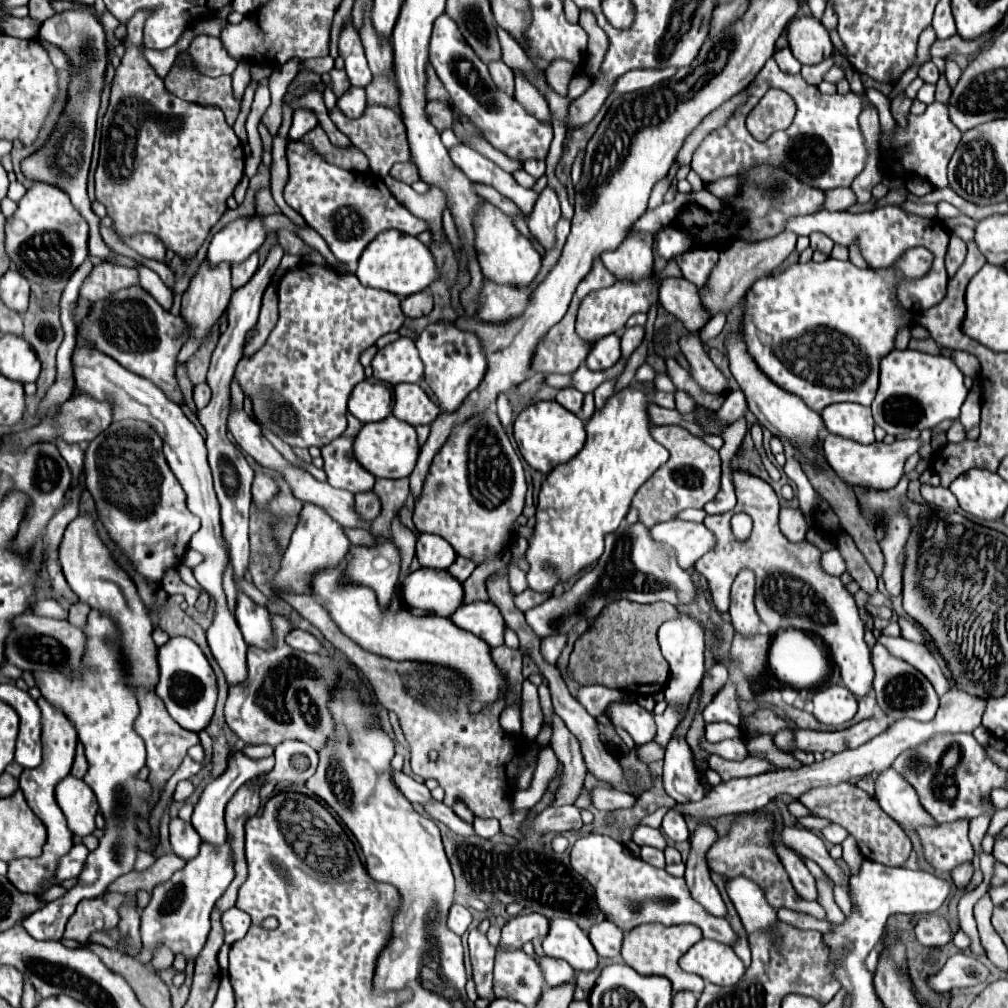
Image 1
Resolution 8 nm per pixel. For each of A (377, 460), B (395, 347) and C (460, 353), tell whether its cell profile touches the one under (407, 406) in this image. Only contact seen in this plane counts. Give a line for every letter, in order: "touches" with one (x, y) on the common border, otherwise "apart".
A: touches (402, 420)
B: touches (406, 382)
C: touches (437, 404)

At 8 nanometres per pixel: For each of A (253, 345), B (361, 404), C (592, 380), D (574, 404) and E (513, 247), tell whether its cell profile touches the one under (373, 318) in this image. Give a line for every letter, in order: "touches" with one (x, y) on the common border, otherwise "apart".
A: touches (273, 327)
B: touches (351, 391)
C: apart
D: apart
E: apart

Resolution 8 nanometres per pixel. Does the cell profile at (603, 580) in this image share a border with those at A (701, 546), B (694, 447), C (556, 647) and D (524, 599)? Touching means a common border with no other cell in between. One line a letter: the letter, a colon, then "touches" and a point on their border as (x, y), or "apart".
A: touches (671, 546)
B: touches (644, 524)
C: touches (553, 634)
D: touches (538, 604)

